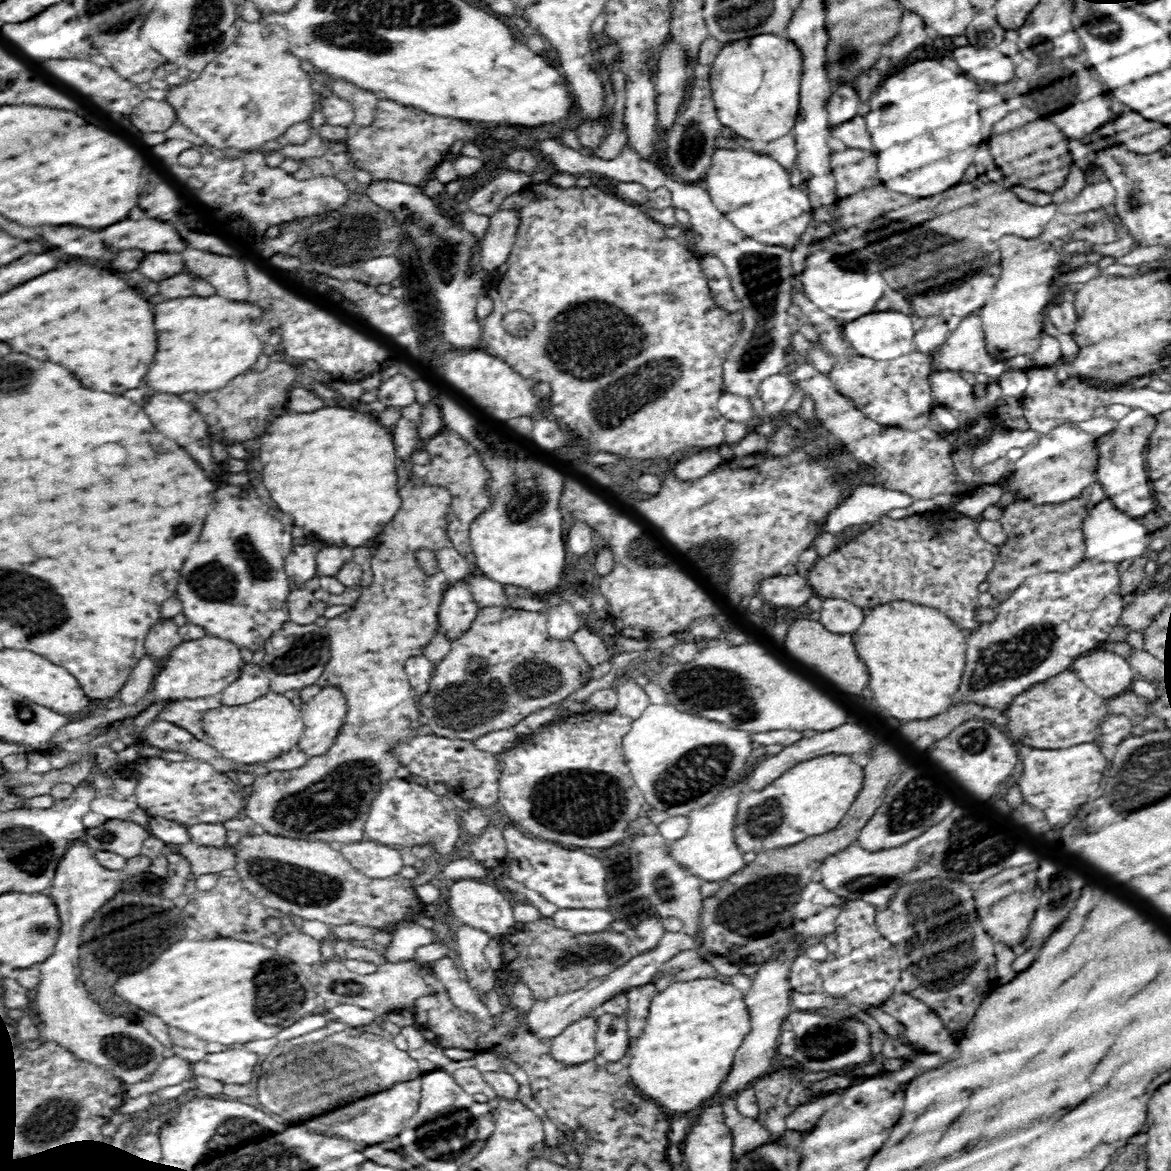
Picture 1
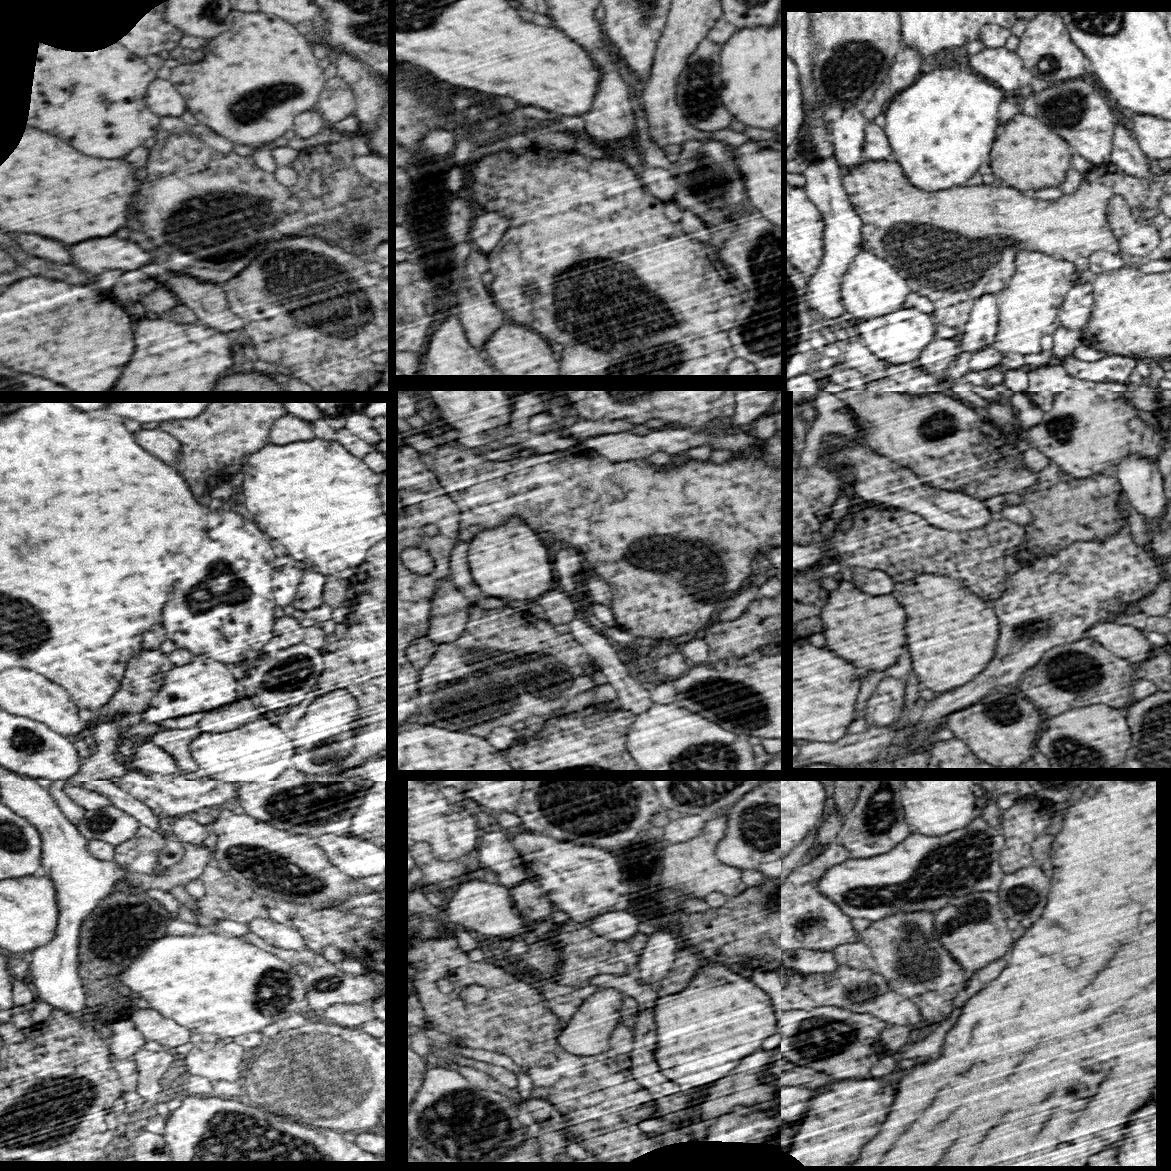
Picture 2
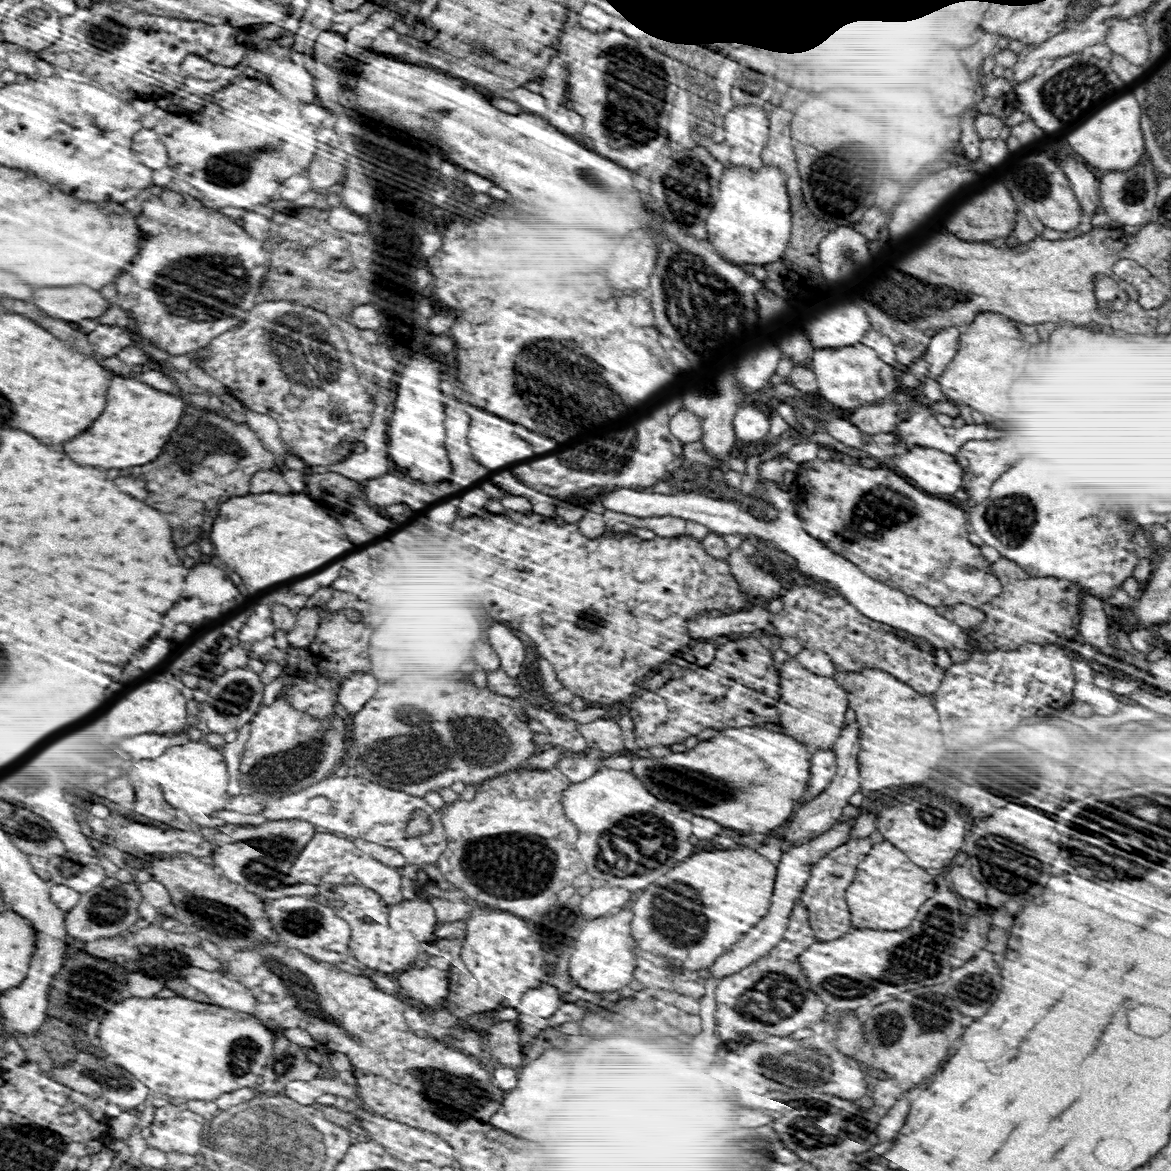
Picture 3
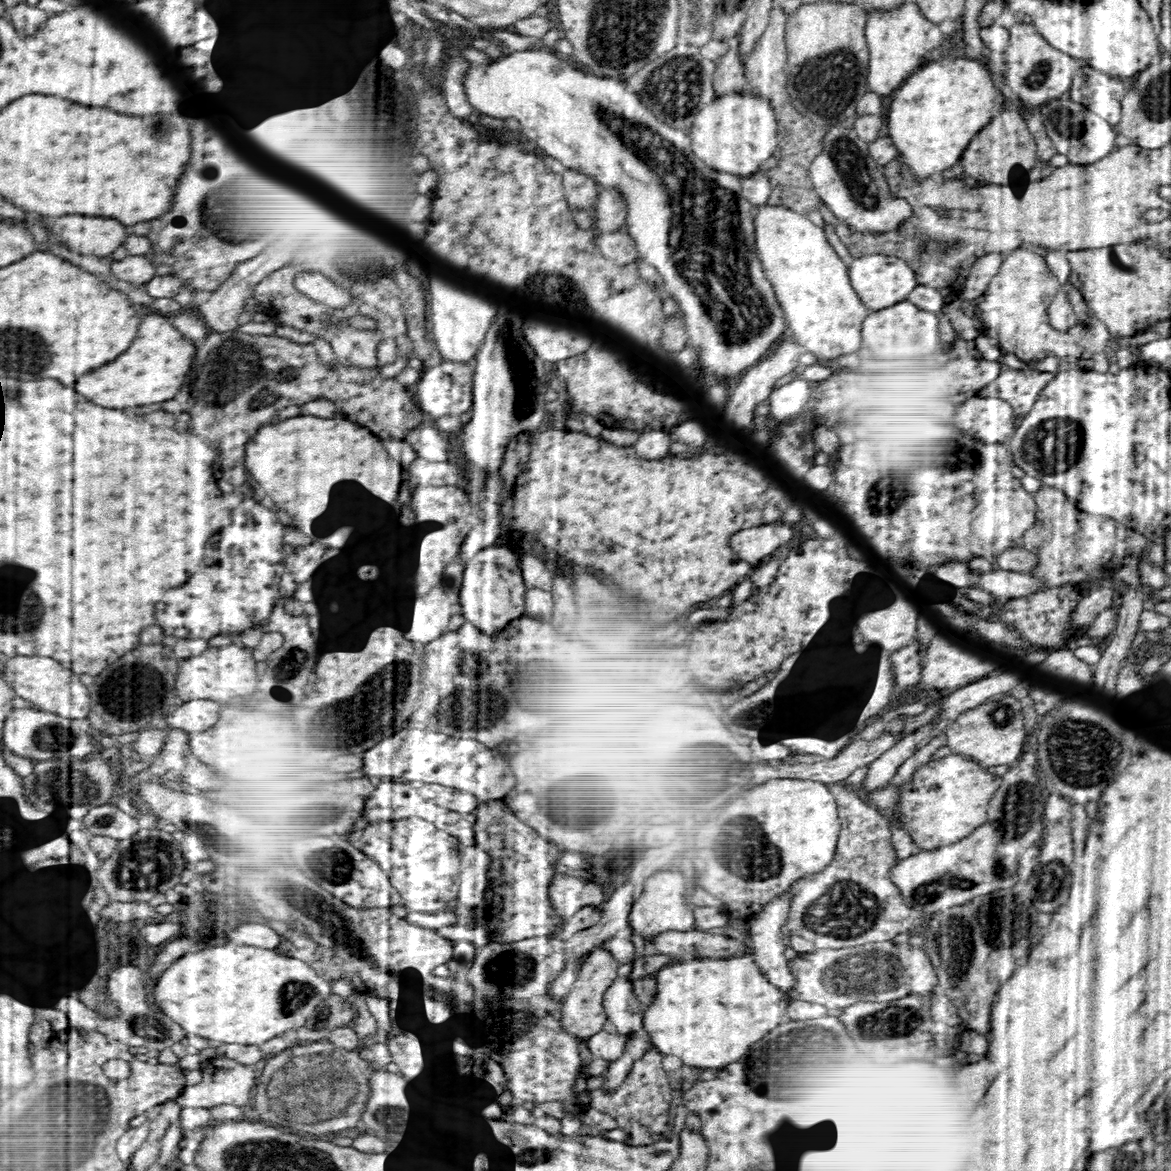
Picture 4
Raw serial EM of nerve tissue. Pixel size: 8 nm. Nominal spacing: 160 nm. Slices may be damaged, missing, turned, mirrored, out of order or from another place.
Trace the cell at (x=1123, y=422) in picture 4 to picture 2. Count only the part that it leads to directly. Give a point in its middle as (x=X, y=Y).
(x=1089, y=427)

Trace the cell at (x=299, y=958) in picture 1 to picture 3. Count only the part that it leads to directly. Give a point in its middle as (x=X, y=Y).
(x=227, y=993)

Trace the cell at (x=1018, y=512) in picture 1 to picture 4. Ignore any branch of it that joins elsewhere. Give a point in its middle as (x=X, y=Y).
(x=1072, y=548)

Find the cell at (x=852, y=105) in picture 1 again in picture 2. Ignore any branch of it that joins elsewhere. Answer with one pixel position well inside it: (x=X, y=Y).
(x=848, y=134)

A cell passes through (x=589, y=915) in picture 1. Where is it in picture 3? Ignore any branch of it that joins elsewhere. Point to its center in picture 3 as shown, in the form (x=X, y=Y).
(x=541, y=1003)

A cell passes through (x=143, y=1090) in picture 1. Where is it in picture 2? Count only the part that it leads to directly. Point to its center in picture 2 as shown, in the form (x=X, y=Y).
(x=151, y=1065)

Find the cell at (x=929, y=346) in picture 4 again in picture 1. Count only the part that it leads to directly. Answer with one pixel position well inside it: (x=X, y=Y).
(x=882, y=335)

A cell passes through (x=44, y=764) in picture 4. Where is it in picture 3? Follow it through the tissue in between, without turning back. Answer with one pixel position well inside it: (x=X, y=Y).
(x=34, y=835)

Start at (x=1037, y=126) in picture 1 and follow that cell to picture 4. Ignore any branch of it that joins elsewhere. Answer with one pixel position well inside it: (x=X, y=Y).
(x=1004, y=152)

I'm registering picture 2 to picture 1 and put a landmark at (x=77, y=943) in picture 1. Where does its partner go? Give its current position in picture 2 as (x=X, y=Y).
(x=69, y=935)

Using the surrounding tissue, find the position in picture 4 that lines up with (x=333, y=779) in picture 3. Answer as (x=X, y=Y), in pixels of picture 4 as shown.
(x=399, y=729)

